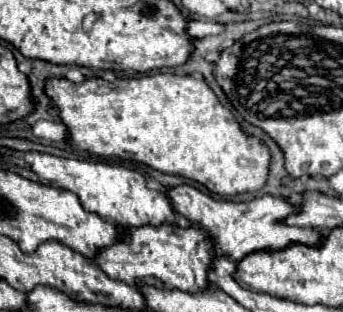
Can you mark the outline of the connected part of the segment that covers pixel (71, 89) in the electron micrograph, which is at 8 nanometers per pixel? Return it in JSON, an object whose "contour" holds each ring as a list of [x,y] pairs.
{"contour":[[[158,72],[140,78],[118,78],[114,82],[86,78],[82,84],[70,82],[66,78],[48,78],[44,92],[58,108],[60,122],[68,128],[68,142],[74,150],[142,162],[164,174],[196,180],[218,196],[260,190],[268,178],[268,148],[262,146],[256,138],[252,138],[250,144],[250,140],[240,132],[236,118],[218,102],[216,94],[206,86],[206,82],[194,76]]]}

